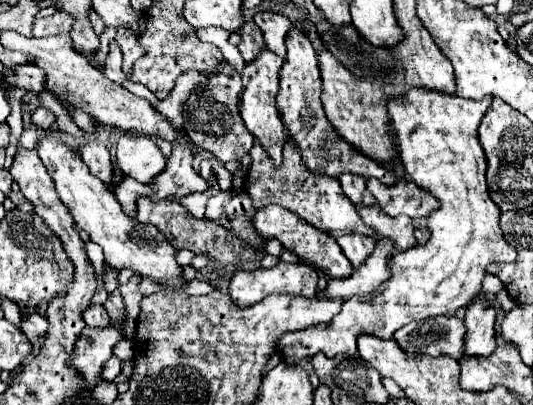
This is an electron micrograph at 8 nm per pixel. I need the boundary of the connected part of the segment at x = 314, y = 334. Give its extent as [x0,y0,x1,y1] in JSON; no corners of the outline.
[278,88,516,364]

